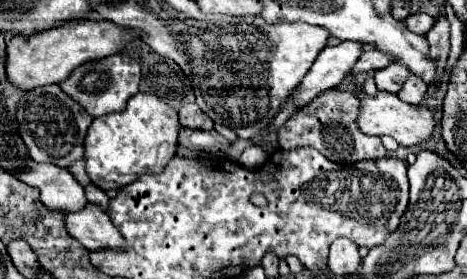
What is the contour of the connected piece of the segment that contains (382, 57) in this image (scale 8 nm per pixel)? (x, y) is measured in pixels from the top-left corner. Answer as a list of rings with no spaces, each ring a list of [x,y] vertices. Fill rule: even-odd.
[[[365,51],[365,55],[361,55],[361,59],[357,61],[357,67],[353,67],[353,73],[359,73],[359,71],[377,71],[377,69],[383,69],[387,65],[395,63],[393,55],[385,53],[385,51]]]

